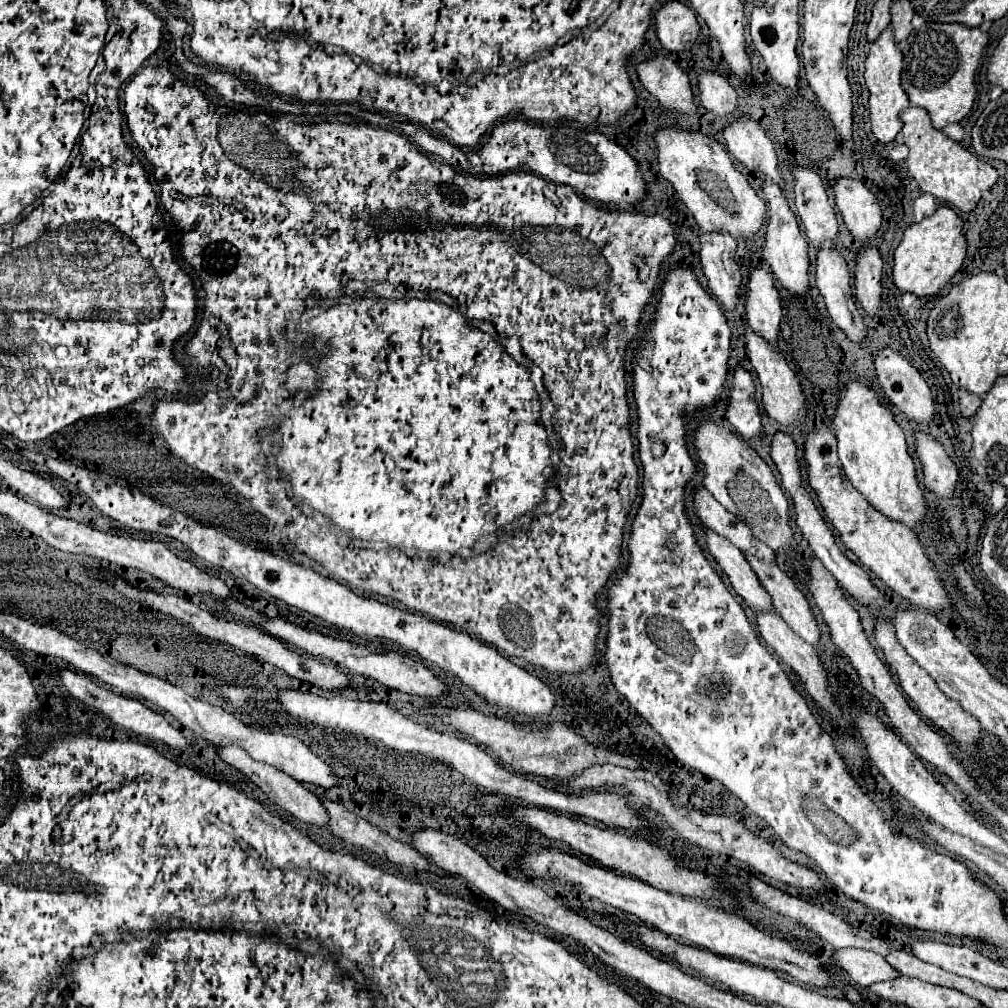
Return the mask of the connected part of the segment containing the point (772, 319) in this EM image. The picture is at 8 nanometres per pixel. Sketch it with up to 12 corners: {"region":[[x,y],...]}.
{"region":[[752,270],[746,318],[776,350],[782,300],[772,274]]}

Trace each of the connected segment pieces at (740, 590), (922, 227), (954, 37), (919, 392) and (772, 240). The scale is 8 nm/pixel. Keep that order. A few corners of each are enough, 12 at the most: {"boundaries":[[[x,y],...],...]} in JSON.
{"boundaries":[[[706,528],[708,550],[736,594],[756,612],[774,610],[746,556]],[[940,204],[906,228],[894,284],[936,294],[960,268],[960,214]],[[926,22],[900,42],[902,88],[938,130],[970,114],[988,38]],[[880,350],[874,364],[894,408],[920,428],[934,422],[932,390],[904,356]],[[764,178],[768,206],[764,260],[802,298],[810,256],[782,190]]]}

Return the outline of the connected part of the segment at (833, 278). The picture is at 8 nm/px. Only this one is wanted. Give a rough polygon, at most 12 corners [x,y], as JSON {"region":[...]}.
{"region":[[834,244],[816,258],[816,288],[834,324],[854,344],[868,326],[854,302],[850,272]]}

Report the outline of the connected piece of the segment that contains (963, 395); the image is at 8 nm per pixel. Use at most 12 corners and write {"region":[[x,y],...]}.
{"region":[[960,390],[960,408],[966,418],[974,416],[982,404],[980,396]]}

